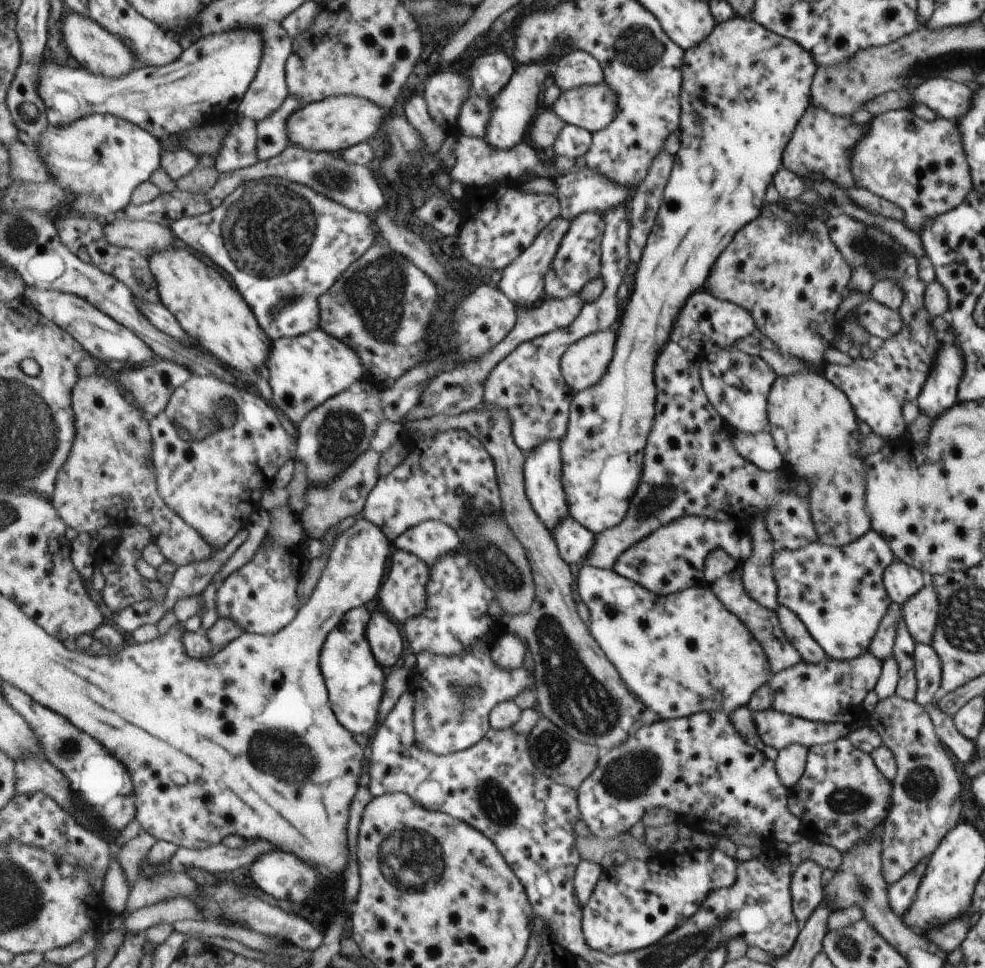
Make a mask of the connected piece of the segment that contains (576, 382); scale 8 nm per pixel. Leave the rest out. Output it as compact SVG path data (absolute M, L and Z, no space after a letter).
M603 330L575 342L563 356L563 376L577 394L605 377L611 362L615 330Z

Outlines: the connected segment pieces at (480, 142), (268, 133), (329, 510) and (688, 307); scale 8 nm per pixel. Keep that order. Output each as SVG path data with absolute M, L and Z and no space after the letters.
M463 135L455 146L457 164L452 168L450 175L453 183L461 182L467 187L485 187L499 180L513 180L517 183L522 181L522 176L527 176L527 174L534 174L535 177L550 176L537 151L538 149L529 141L521 142L518 146L513 146L511 150L497 150L491 147L491 142L487 142L487 138Z
M289 94L280 110L258 123L258 158L267 161L280 156L289 146L286 126L290 118L302 108L302 99Z
M370 449L349 466L331 486L306 488L306 508L301 519L308 537L323 538L330 526L336 526L347 517L359 517L364 510L371 492L378 486L382 454Z
M704 288L691 294L686 302L679 312L679 318L675 320L675 330L671 330L671 340L679 342L679 347L697 357L729 348L748 335L756 333L754 318L749 311L734 303L714 298Z

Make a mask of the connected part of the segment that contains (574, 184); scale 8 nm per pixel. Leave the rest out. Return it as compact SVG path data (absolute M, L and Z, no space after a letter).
M588 167L555 175L557 197L562 204L561 218L575 220L587 212L609 212L625 198L627 190L617 188L599 170Z

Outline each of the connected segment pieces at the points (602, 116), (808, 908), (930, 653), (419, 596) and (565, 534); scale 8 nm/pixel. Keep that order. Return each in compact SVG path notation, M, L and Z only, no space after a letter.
M602 81L595 86L579 86L563 91L550 110L565 123L591 133L614 121L618 99L615 98L615 92L611 92L611 88Z
M801 860L790 874L790 906L799 928L824 898L821 874L822 869L813 860Z
M915 643L912 655L916 679L915 703L926 707L934 699L933 695L941 686L942 664L930 644Z
M401 549L392 555L391 570L378 593L381 609L397 624L404 626L414 618L421 617L427 610L427 586L430 584L430 567L421 558Z
M569 516L552 534L558 544L559 554L567 563L583 565L586 562L587 554L594 546L594 535L586 527Z

